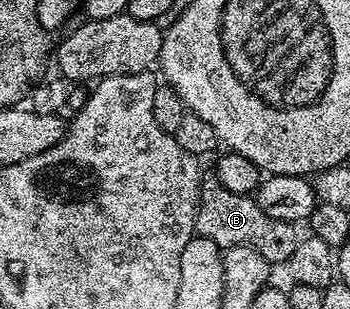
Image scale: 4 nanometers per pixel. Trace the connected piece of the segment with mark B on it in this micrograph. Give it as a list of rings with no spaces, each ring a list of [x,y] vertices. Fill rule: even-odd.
[[[216,194],[216,202],[218,204],[210,204],[214,206],[210,214],[204,214],[202,211],[196,214],[202,216],[194,219],[194,231],[197,235],[212,238],[212,242],[216,242],[223,250],[232,246],[252,246],[252,250],[264,254],[264,258],[272,266],[285,265],[289,262],[292,250],[296,250],[300,239],[300,232],[294,229],[297,227],[291,221],[268,218],[268,214],[260,210],[258,201],[253,195],[234,194],[232,198],[232,194]]]

